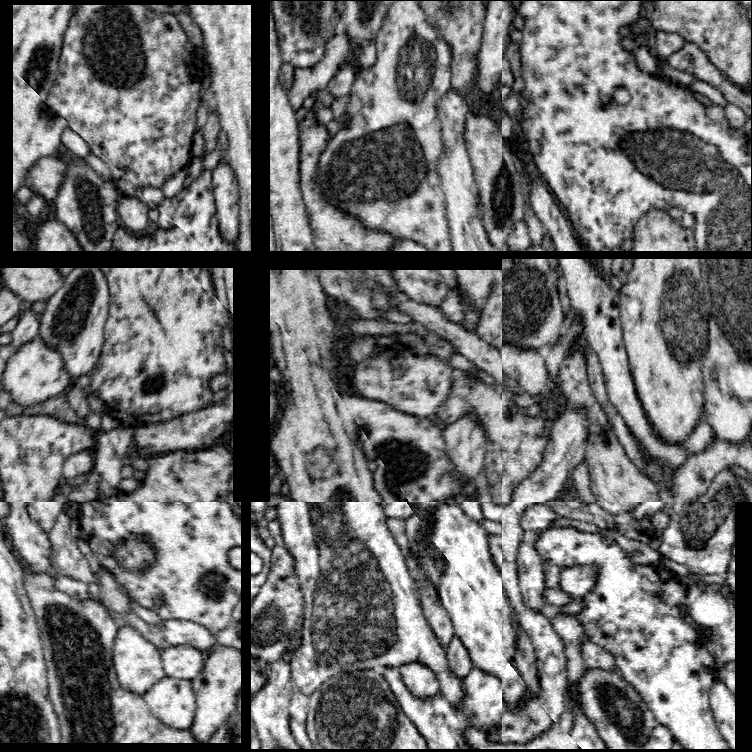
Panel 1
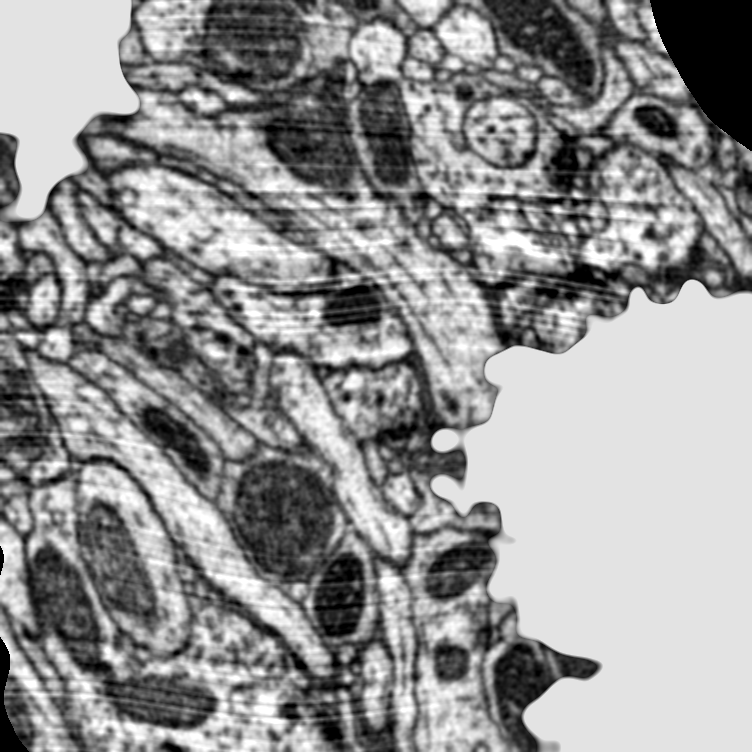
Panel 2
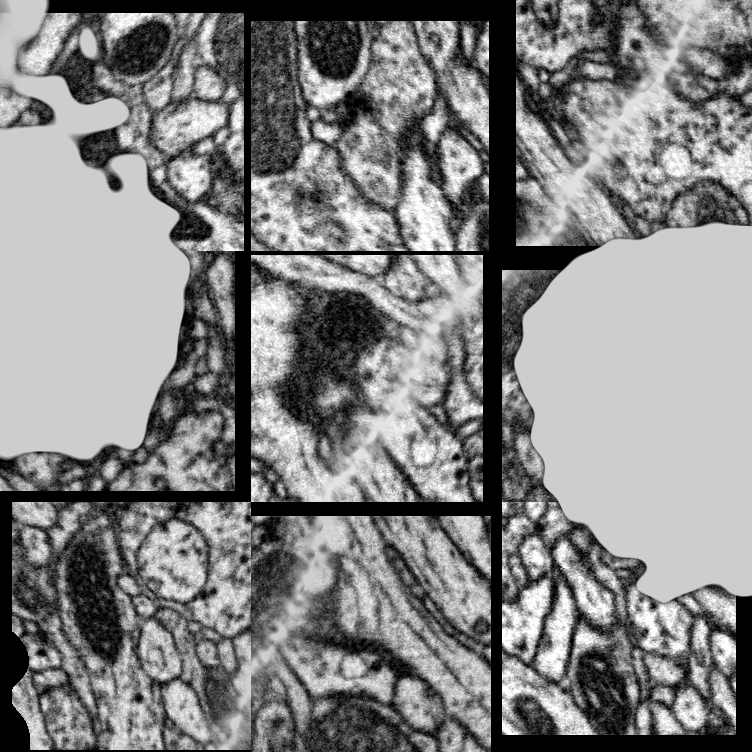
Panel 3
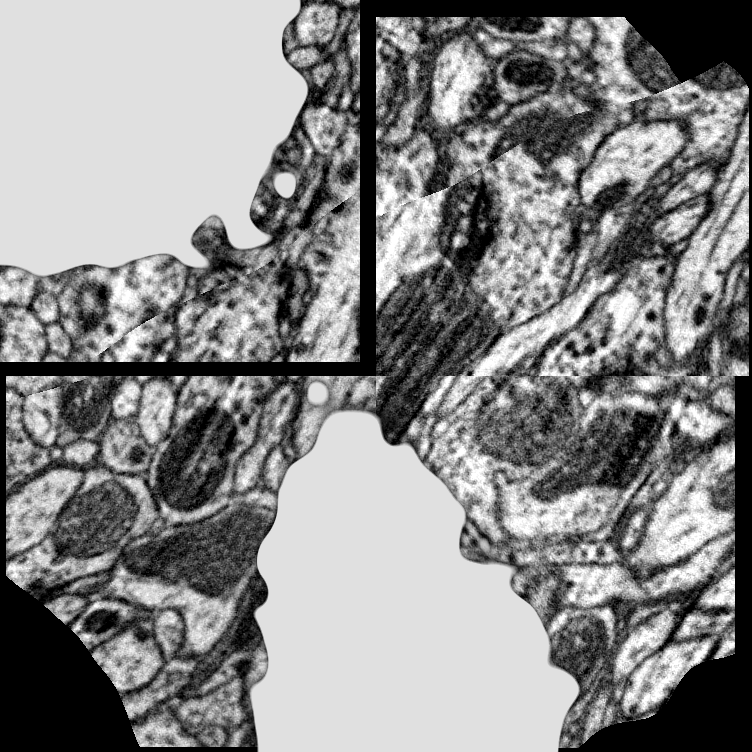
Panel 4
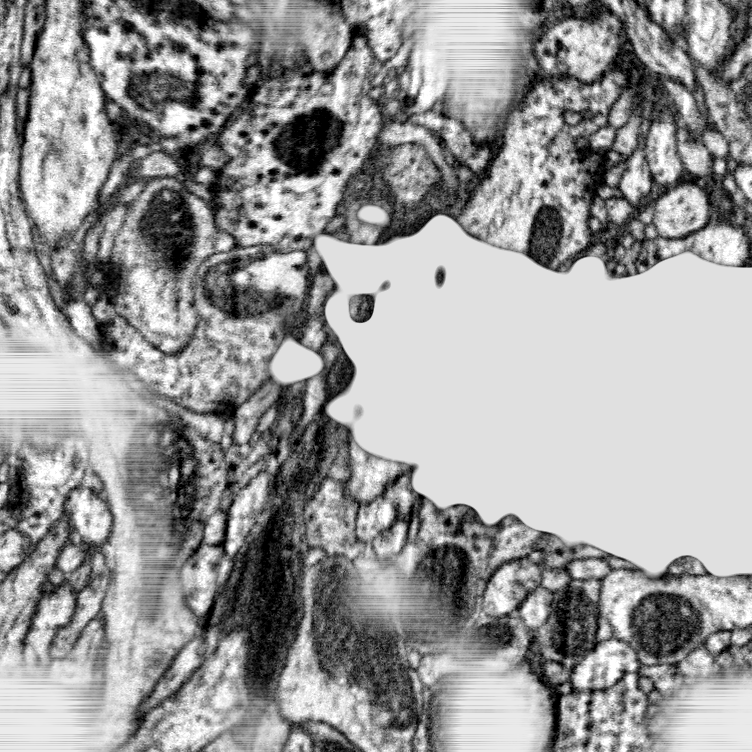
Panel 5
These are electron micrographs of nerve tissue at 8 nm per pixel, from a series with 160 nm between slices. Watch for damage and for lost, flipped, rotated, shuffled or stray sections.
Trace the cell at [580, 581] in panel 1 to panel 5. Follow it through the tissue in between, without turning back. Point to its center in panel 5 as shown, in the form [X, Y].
[85, 510]

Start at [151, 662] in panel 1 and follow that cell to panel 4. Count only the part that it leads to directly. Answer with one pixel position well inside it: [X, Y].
[5, 345]

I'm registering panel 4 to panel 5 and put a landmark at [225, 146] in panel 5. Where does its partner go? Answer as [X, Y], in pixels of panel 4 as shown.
[684, 339]

